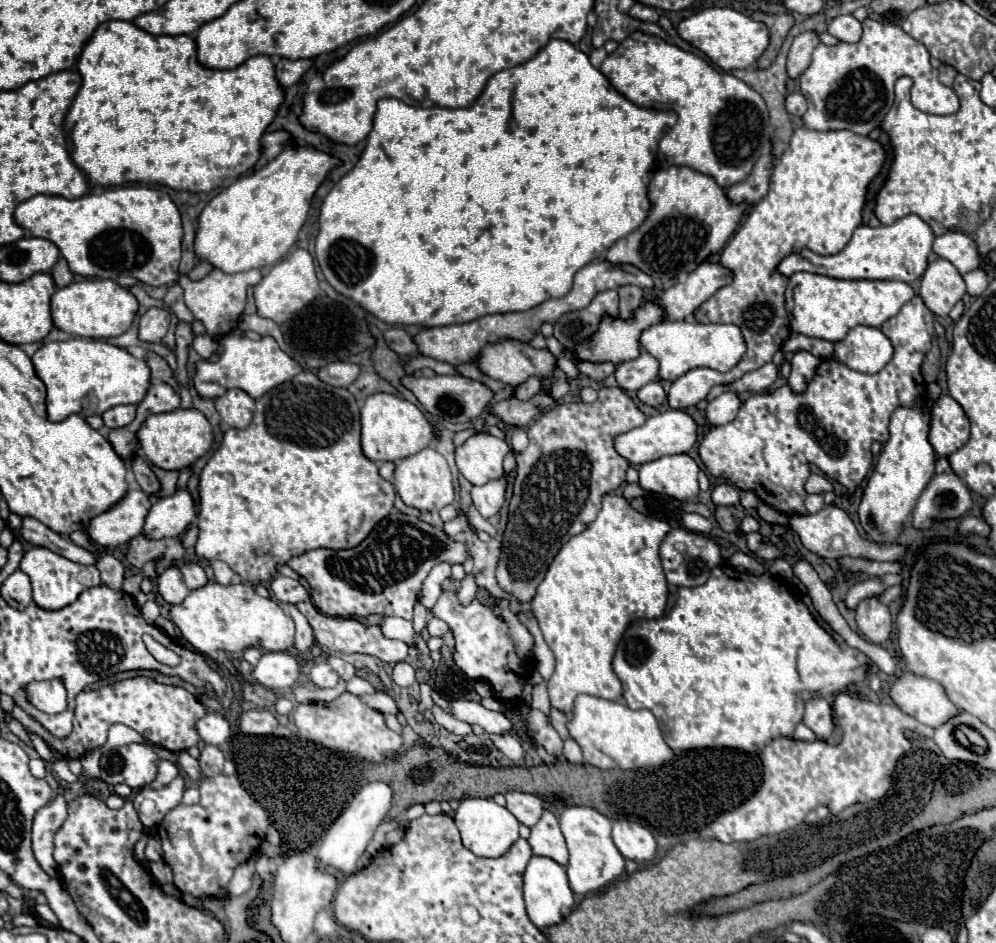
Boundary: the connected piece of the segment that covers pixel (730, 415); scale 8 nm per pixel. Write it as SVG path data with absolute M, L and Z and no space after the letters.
M724 392L720 394L718 398L714 398L708 408L706 408L706 418L714 424L714 426L720 426L720 424L728 424L736 418L738 414L738 408L740 408L740 396L736 392Z

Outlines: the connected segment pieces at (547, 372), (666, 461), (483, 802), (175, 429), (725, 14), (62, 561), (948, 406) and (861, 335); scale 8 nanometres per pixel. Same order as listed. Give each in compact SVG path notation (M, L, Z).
M508 338L508 340L500 340L500 342L494 342L494 344L486 344L484 350L480 352L480 356L474 360L480 368L480 372L484 372L486 376L494 378L494 380L500 380L504 384L510 384L512 388L520 386L522 382L526 382L530 376L536 376L536 378L550 378L558 366L558 358L548 350L548 348L534 348L530 346L528 342L520 342L520 340L514 340L514 338Z
M670 454L640 466L640 486L648 492L672 496L676 500L696 498L698 464L688 454Z
M464 798L454 814L454 822L462 834L462 844L484 858L502 856L518 840L518 820L504 808L498 806L492 798Z
M178 408L174 412L148 416L136 436L142 452L154 466L162 470L182 470L186 466L192 466L200 456L204 456L210 450L212 426L202 412L194 408L188 408L188 410Z
M708 8L702 10L686 20L680 22L678 34L692 42L696 48L700 48L716 66L722 70L738 70L738 68L748 68L756 64L756 60L762 56L762 52L768 48L770 42L770 32L766 24L752 20L750 16L736 12L732 8Z
M32 546L30 550L26 550L22 556L22 562L20 562L20 570L26 572L32 580L34 602L46 610L60 610L68 604L72 604L80 596L80 592L84 592L92 586L100 586L100 574L98 574L96 566L76 564L44 546Z
M942 394L934 408L930 420L930 444L940 458L950 456L962 448L970 438L970 422L962 406L948 394Z
M856 326L848 332L848 336L836 344L836 350L844 346L850 352L850 358L838 358L848 368L874 374L880 372L892 358L894 348L892 342L884 336L880 328Z

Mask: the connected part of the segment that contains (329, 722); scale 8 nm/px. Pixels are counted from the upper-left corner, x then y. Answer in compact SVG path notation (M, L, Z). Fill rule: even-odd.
M342 694L332 702L298 704L294 710L294 722L302 738L318 742L324 748L348 756L358 756L370 762L380 762L386 754L396 754L402 748L402 736L388 730L384 724L384 716L362 704L360 698L354 694Z

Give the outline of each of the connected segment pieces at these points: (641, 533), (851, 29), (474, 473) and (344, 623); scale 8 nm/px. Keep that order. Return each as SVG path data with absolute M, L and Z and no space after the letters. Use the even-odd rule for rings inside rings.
M606 494L596 520L590 522L584 532L572 536L552 560L532 600L532 610L546 644L556 656L556 670L548 680L550 704L554 708L570 714L578 694L592 694L606 700L618 700L622 696L622 684L612 672L612 656L630 622L638 618L660 618L666 610L668 582L662 572L658 548L670 530L672 526L668 522L636 512L624 496Z
M838 16L830 22L828 32L838 38L840 42L848 42L848 44L856 44L862 38L862 24L854 18L854 16Z
M474 432L462 446L456 448L456 466L472 484L486 484L502 474L502 460L510 446L492 434Z
M298 602L296 608L306 616L308 624L312 626L314 630L314 638L318 640L318 644L326 650L332 650L332 652L338 652L338 654L352 654L352 652L362 652L362 654L370 654L382 662L388 662L388 664L396 664L396 662L402 662L406 660L408 656L408 644L406 642L400 642L400 640L388 640L382 636L380 632L380 626L370 626L370 628L364 628L358 620L354 618L348 618L348 620L342 620L342 618L332 618L332 616L326 616L326 614L320 614L312 602Z

